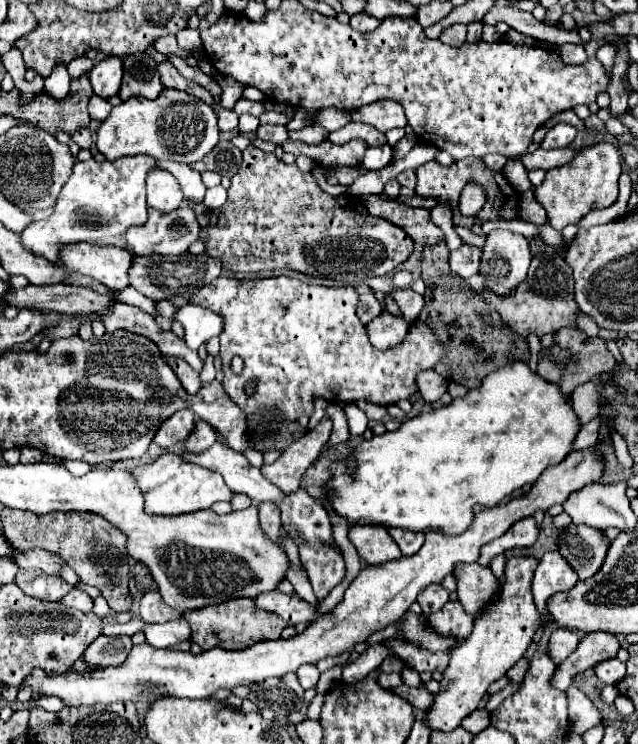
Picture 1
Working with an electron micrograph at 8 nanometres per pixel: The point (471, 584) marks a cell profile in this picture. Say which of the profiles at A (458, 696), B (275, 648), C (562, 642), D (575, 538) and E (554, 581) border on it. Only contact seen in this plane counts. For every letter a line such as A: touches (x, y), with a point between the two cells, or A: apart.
A: touches (490, 600)
B: touches (463, 563)
C: apart
D: apart
E: apart

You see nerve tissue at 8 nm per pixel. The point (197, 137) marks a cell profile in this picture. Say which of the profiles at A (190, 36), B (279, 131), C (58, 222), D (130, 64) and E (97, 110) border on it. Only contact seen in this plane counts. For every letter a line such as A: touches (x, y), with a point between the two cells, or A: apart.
A: apart
B: apart
C: touches (132, 155)
D: touches (144, 96)
E: touches (108, 114)

